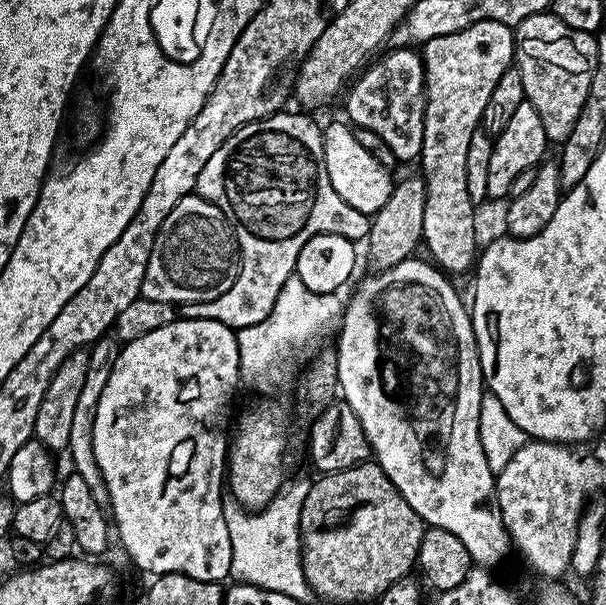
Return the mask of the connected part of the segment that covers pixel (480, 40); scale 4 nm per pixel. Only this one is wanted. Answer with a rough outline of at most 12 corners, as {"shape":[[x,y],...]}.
{"shape":[[482,20],[422,47],[423,243],[439,269],[478,258],[470,140],[514,62]]}

